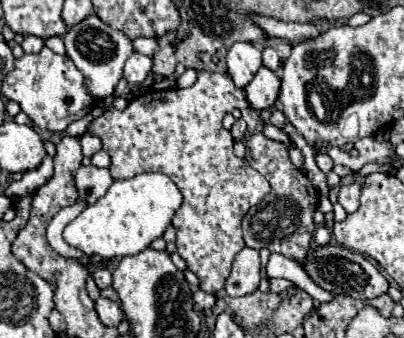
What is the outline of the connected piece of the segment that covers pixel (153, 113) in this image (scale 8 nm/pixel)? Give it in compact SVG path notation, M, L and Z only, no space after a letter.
M200 71L198 81L186 89L166 89L166 91L146 91L144 95L134 97L124 111L114 107L106 109L100 117L96 117L88 131L102 139L104 151L108 151L112 163L108 167L114 179L130 179L134 175L146 171L158 171L168 175L184 195L182 207L176 211L172 225L176 229L176 247L178 255L188 263L188 269L200 279L200 289L206 293L220 295L226 283L226 277L232 269L232 261L236 253L244 247L242 239L242 217L246 211L260 203L270 193L270 183L256 169L248 165L248 161L238 159L232 151L232 135L222 127L222 117L232 113L234 109L250 108L244 93L236 89L230 76L222 73Z

